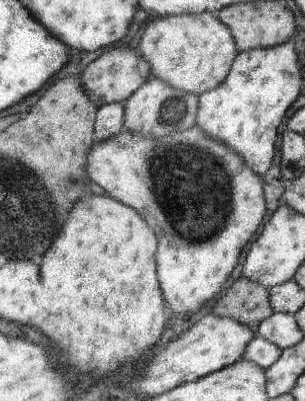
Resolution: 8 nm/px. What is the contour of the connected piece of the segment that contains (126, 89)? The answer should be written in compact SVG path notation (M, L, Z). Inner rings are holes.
M133 44L130 48L114 47L100 56L87 67L81 80L90 98L102 108L114 103L126 104L148 82L152 74L151 62L148 62L138 51L136 44Z

